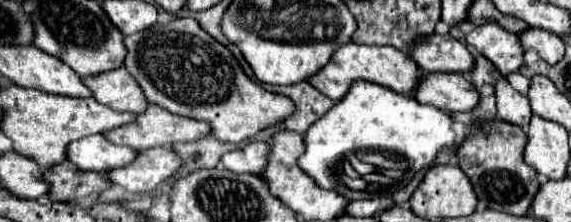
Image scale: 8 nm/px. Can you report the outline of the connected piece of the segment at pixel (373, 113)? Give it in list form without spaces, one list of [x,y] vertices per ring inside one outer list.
[[[358,80],[352,84],[350,92],[334,104],[332,110],[310,126],[304,142],[306,152],[300,158],[304,172],[308,172],[324,190],[342,192],[342,184],[332,174],[332,166],[344,154],[358,150],[388,150],[406,156],[412,170],[422,170],[434,166],[434,160],[442,148],[454,146],[456,134],[452,130],[452,118],[444,110],[424,106],[412,96],[398,94],[386,86]]]

